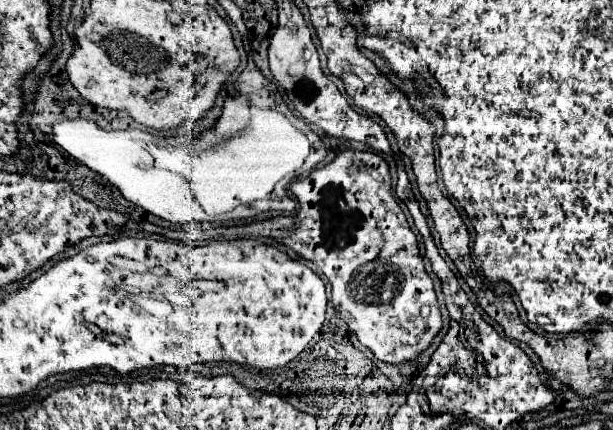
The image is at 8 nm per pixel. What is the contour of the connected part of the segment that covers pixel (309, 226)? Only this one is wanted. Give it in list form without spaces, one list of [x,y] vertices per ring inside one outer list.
[[[348,149],[332,163],[312,171],[306,179],[294,183],[300,209],[292,217],[272,217],[262,221],[264,233],[272,237],[272,229],[282,229],[282,243],[300,257],[318,265],[332,285],[332,305],[336,315],[348,325],[358,341],[368,347],[380,361],[404,363],[422,353],[442,327],[442,317],[434,293],[432,279],[424,271],[416,235],[406,215],[390,191],[388,163],[370,151]]]

